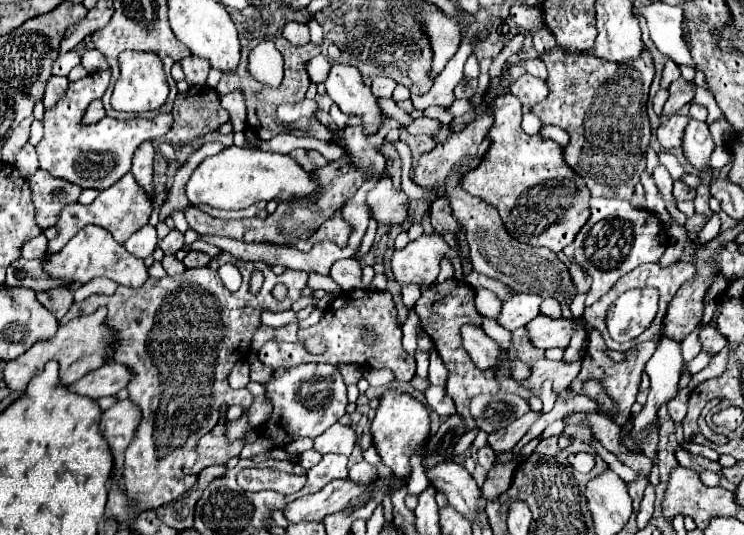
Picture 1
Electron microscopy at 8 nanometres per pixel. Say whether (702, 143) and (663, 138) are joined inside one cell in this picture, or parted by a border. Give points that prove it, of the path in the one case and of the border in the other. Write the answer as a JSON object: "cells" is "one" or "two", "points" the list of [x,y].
{"cells":"two","points":[[680,147],[680,145],[682,144],[682,137],[684,136],[684,131],[687,129],[689,118]]}

